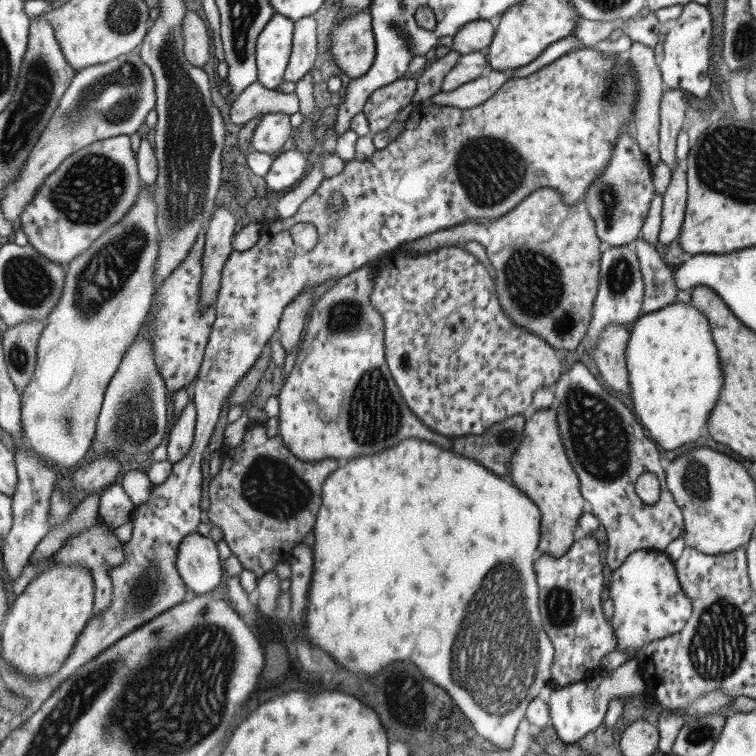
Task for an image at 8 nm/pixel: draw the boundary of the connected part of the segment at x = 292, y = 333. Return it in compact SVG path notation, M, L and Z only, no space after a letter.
M312 287L304 289L304 292L286 306L282 313L277 334L279 334L280 342L284 345L285 354L300 344L302 330L306 326L306 316L308 316L310 306L312 306L312 298L314 298L314 289Z

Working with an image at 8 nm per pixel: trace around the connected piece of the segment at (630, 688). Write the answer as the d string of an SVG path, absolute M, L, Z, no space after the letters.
M634 658L618 666L608 676L595 675L562 687L553 687L550 695L549 713L560 740L568 746L571 742L579 741L588 732L595 732L598 728L604 727L606 709L610 700L614 700L614 698L636 698L645 693L645 684L641 672L640 664Z

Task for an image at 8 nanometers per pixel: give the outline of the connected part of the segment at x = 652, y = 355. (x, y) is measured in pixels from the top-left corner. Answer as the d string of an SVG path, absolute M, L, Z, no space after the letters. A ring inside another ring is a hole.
M676 301L656 312L642 314L630 330L626 369L634 414L664 450L694 446L720 398L722 367L712 329L702 311L692 303Z

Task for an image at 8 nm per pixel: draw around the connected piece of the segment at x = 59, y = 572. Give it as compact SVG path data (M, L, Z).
M48 561L24 592L16 597L4 618L2 656L16 674L44 678L56 674L72 652L78 636L92 617L94 578L88 568Z

